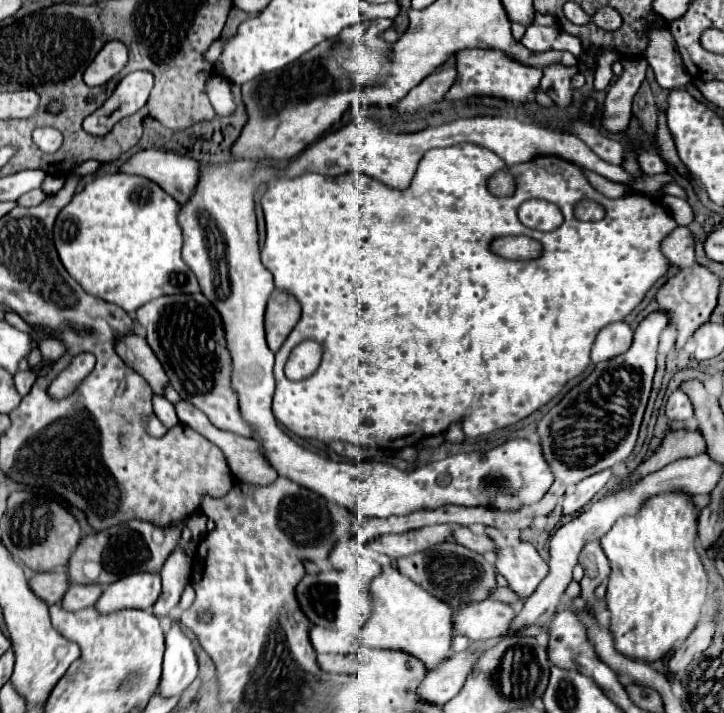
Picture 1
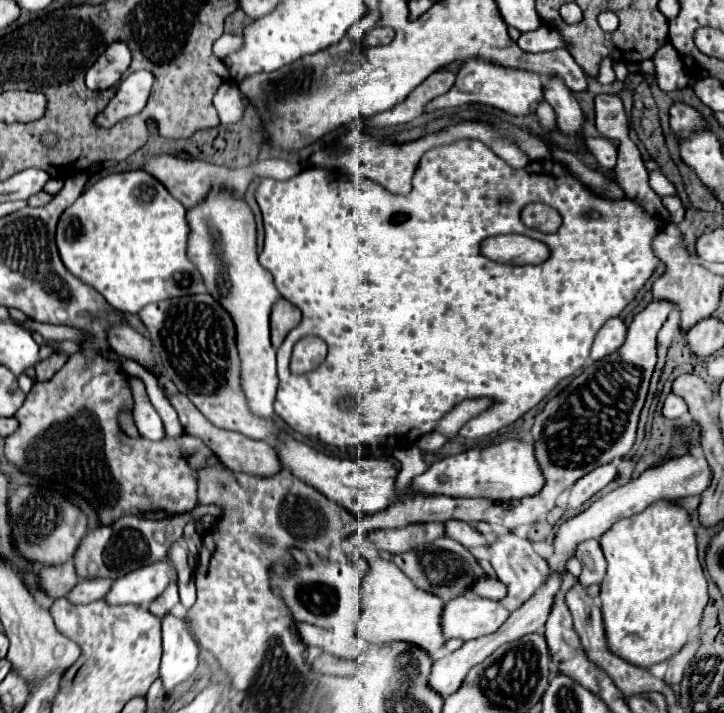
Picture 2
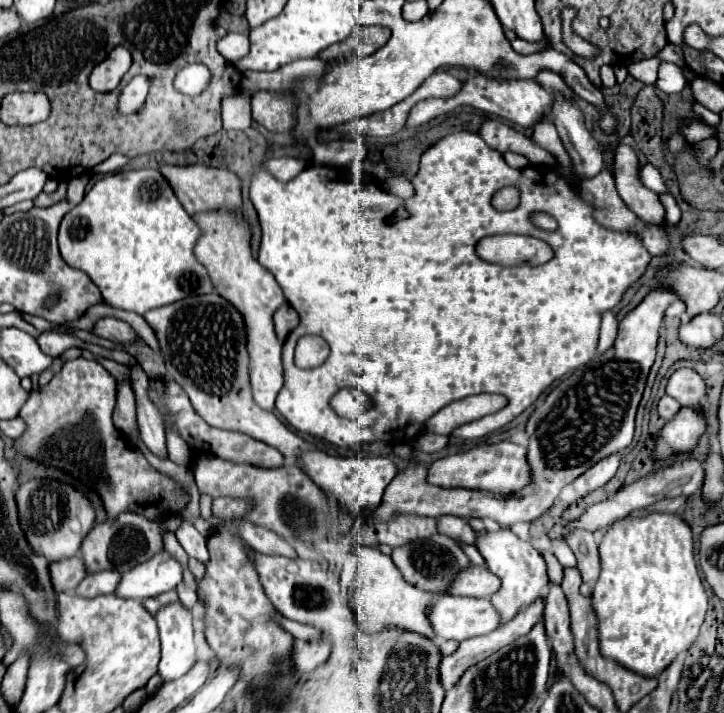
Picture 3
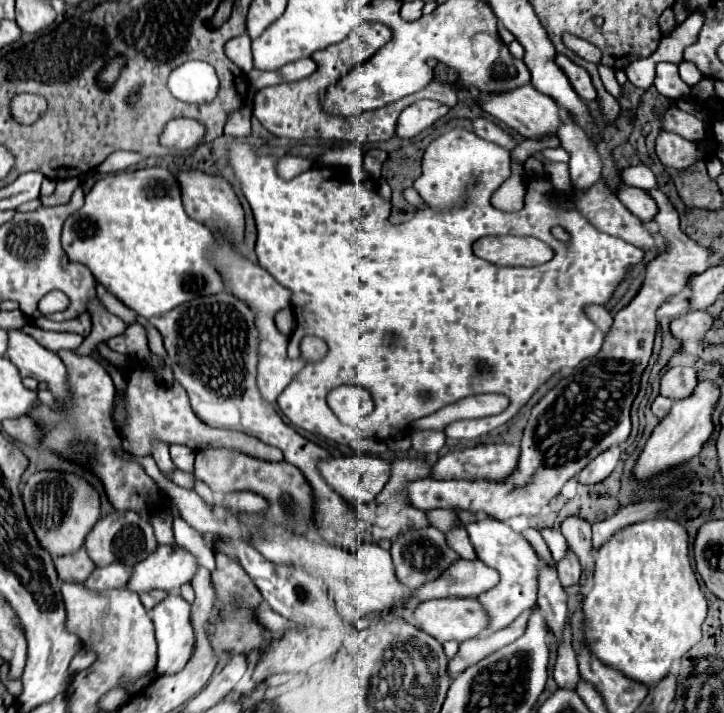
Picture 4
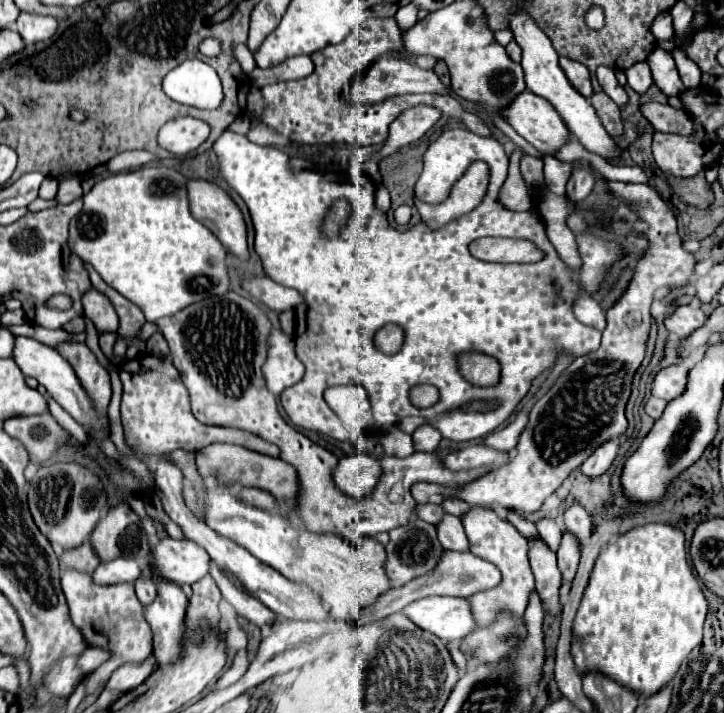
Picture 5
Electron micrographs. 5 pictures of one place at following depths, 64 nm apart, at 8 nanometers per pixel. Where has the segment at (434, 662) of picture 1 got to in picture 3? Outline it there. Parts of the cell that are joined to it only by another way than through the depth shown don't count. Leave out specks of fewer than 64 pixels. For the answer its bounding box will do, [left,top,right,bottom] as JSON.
[352,548,436,640]

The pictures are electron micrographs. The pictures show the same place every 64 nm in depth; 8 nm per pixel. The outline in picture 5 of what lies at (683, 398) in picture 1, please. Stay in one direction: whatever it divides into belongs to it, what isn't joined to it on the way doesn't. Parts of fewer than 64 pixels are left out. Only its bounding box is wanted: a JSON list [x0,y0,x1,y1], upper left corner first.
[646,398,666,420]

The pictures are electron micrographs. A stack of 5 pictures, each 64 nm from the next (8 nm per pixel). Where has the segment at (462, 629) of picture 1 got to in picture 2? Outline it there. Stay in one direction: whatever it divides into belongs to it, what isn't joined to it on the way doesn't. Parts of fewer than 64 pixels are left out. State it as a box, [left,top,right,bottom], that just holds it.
[444,596,510,640]

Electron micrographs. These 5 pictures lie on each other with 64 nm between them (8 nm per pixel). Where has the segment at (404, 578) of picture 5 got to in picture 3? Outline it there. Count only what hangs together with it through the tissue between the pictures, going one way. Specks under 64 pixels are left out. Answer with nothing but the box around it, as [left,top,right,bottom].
[392,534,470,594]

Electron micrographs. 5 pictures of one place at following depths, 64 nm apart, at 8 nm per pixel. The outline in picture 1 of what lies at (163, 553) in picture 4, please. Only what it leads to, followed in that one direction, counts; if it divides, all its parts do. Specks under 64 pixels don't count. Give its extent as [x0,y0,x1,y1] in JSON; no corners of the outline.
[96,574,160,614]

